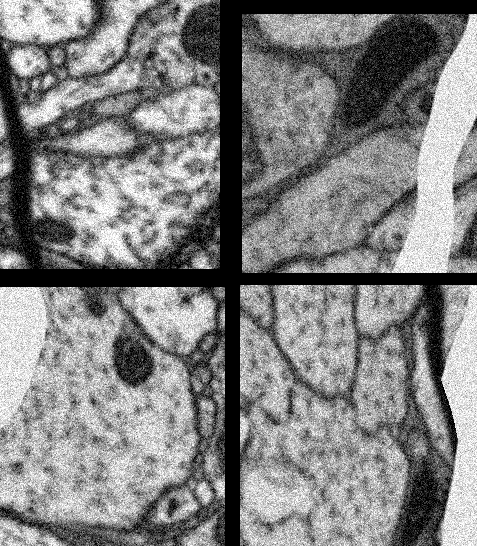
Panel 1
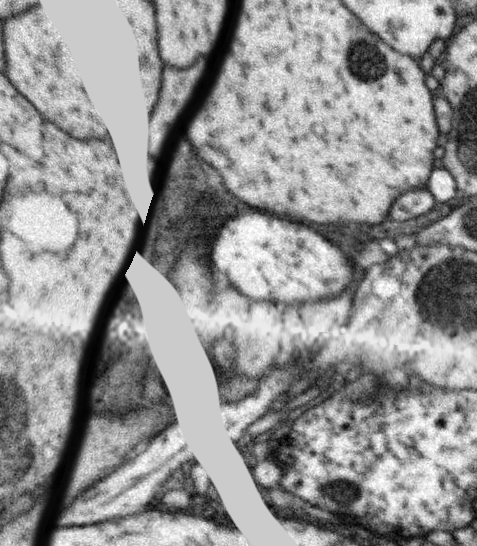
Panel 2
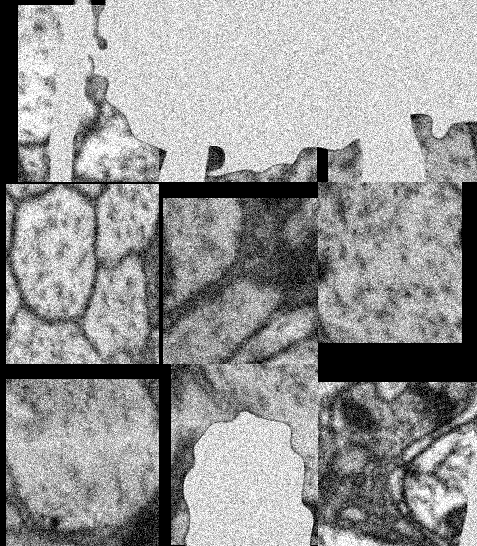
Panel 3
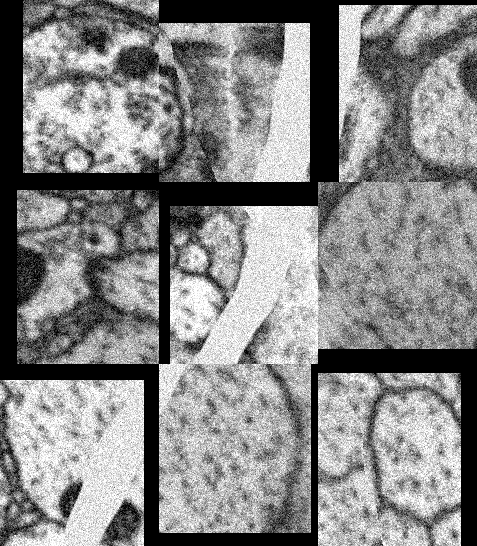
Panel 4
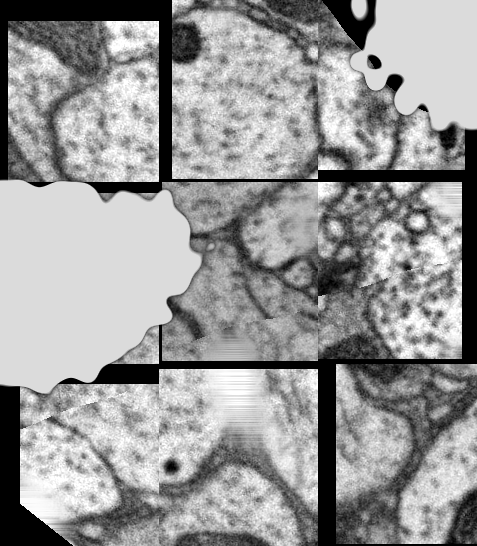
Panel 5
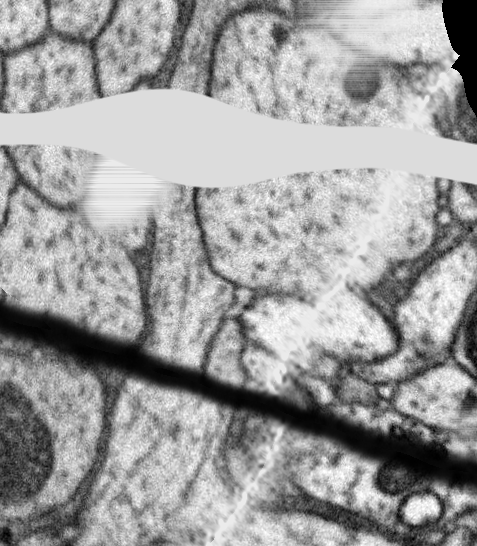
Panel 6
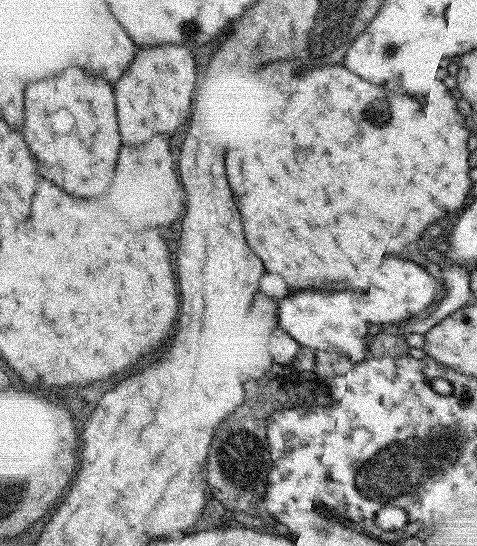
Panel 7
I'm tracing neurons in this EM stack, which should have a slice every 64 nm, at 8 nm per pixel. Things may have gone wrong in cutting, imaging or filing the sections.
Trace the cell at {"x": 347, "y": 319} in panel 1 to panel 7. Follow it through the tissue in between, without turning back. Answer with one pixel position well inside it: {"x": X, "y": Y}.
{"x": 71, "y": 113}

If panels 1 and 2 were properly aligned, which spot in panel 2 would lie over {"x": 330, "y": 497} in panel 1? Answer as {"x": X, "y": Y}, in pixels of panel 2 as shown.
{"x": 99, "y": 225}

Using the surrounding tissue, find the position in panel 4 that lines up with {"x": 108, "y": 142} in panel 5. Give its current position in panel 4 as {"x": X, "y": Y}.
{"x": 227, "y": 488}

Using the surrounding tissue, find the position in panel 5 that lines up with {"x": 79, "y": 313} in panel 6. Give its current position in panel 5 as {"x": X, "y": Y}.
{"x": 170, "y": 356}

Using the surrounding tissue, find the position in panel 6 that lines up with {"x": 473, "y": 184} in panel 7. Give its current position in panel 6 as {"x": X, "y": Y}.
{"x": 447, "y": 226}

